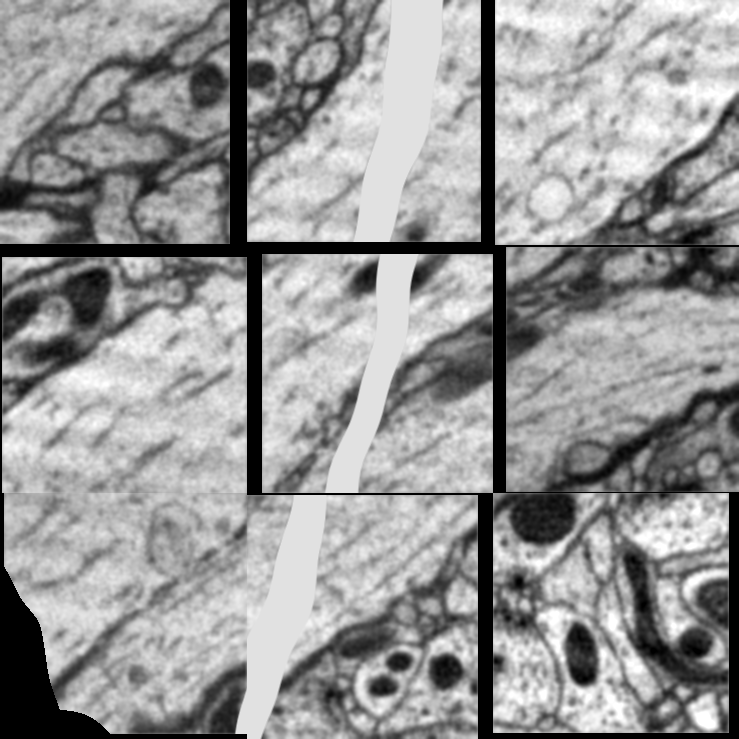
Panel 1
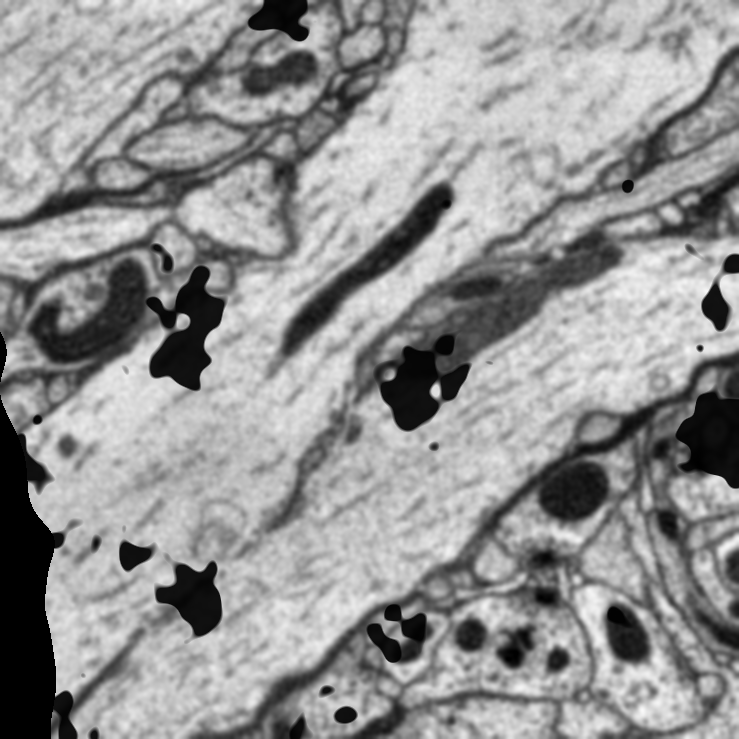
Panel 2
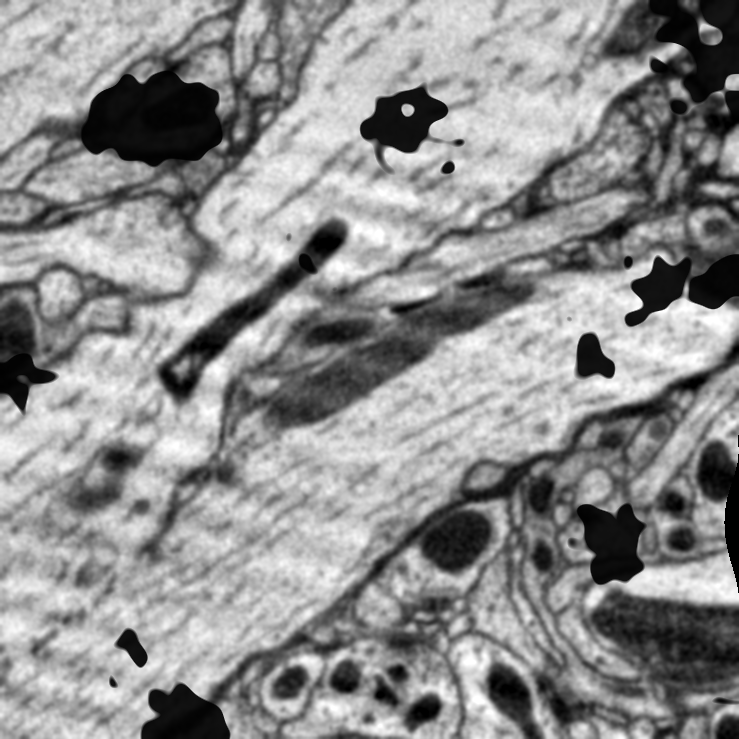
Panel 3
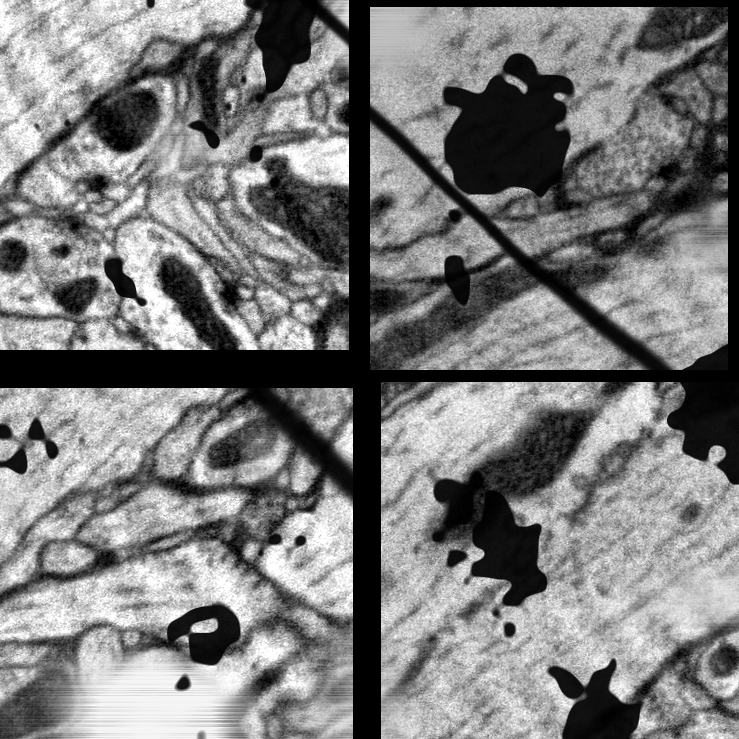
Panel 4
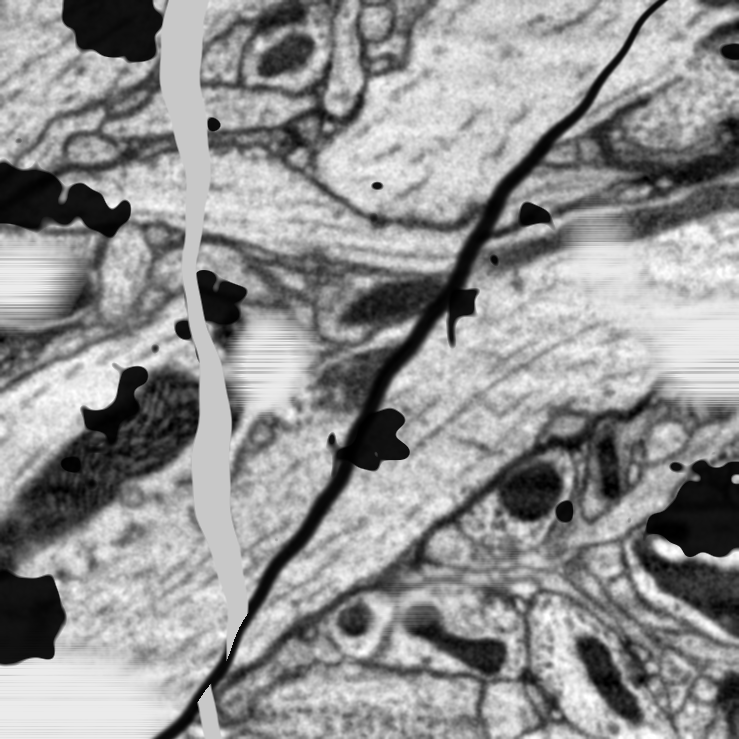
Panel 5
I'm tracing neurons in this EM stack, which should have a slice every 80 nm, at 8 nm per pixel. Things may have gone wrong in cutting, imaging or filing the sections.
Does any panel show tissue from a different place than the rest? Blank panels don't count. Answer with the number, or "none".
none

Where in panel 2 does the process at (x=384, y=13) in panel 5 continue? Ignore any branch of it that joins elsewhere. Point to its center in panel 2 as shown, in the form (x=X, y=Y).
(x=367, y=44)

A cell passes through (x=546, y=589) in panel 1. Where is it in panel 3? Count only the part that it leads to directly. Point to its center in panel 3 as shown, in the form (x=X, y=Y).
(x=494, y=614)

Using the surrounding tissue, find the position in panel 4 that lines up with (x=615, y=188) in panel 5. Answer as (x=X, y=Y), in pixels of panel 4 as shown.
(x=563, y=237)

